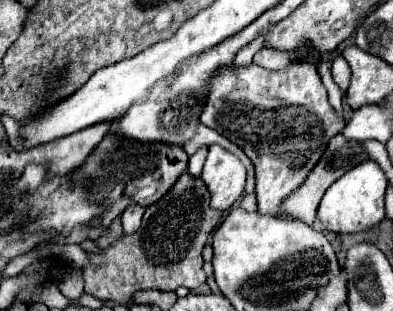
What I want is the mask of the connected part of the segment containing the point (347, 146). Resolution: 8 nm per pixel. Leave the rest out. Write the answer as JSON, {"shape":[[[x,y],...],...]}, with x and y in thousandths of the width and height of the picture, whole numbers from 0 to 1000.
{"shape":[[[855,431],[830,489],[824,489],[824,508],[809,521],[809,534],[794,547],[789,572],[768,592],[768,605],[758,605],[758,617],[748,617],[728,650],[723,650],[723,675],[748,695],[748,701],[763,701],[768,714],[779,714],[784,727],[799,714],[804,701],[804,669],[824,630],[824,617],[840,605],[840,592],[850,579],[860,579],[870,559],[880,559],[891,540],[911,534],[911,508],[936,508],[936,489],[926,489],[926,469],[921,457],[906,457],[906,450],[880,450],[870,431]]]}

